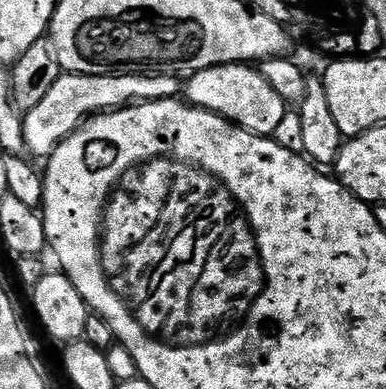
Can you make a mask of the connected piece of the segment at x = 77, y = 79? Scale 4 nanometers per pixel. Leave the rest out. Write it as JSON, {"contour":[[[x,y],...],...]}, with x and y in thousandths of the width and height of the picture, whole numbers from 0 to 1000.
{"contour":[[[161,188],[104,267],[62,290],[67,388],[104,411],[117,411],[215,314],[254,290],[316,280],[355,260],[456,252],[466,249],[472,237],[474,211],[461,193]]]}

